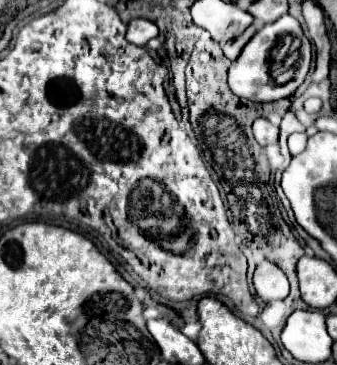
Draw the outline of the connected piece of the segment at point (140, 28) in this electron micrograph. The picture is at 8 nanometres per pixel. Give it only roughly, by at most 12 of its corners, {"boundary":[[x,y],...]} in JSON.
{"boundary":[[145,18],[129,22],[127,40],[145,46],[159,34],[153,22]]}

